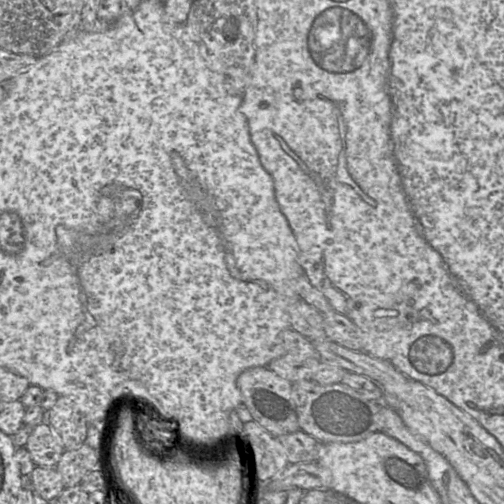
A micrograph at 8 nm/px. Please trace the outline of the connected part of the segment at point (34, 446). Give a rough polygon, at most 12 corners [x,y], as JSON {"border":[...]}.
{"border":[[33,427],[26,449],[36,466],[56,467],[66,450],[53,428]]}

